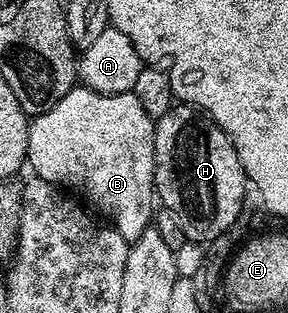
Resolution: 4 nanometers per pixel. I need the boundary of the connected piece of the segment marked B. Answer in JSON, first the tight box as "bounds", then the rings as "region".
{"bounds":[25,84,155,244],"region":[[[81,84],[76,85],[68,94],[61,96],[59,102],[53,103],[43,114],[34,115],[34,117],[30,119],[27,128],[27,156],[25,162],[29,170],[31,166],[30,173],[34,175],[34,177],[50,182],[52,186],[62,188],[72,195],[80,194],[80,196],[75,196],[82,199],[92,211],[100,210],[100,212],[104,214],[102,217],[110,223],[113,229],[122,236],[128,244],[134,242],[144,230],[148,229],[149,214],[147,218],[147,209],[151,206],[151,198],[153,202],[153,191],[155,189],[155,122],[143,111],[135,94],[130,92],[125,94],[97,94]]]}

